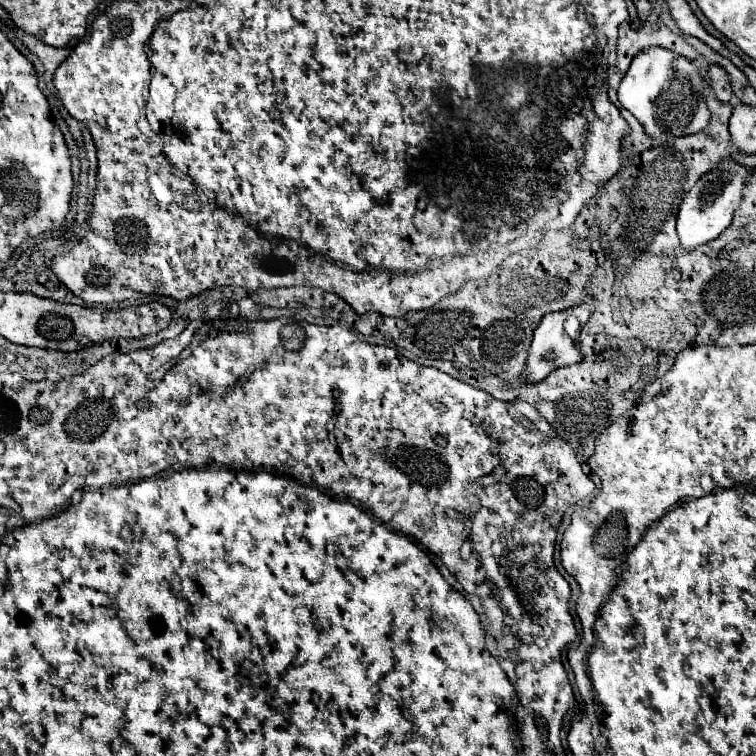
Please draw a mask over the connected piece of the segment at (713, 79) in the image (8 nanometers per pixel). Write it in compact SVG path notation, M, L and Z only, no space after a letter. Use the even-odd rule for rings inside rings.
M710 65L708 75L710 75L710 85L712 85L714 93L718 95L718 99L720 101L730 101L730 97L732 97L730 75L720 65Z

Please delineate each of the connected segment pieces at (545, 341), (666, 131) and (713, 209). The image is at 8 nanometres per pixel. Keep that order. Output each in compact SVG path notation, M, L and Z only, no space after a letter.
M582 305L564 309L564 311L554 311L554 313L548 313L548 315L542 317L540 325L534 331L534 339L532 339L532 347L530 347L528 363L526 363L526 371L524 371L524 375L528 377L528 381L532 381L532 383L542 381L550 371L554 371L558 367L582 361L582 353L578 351L580 327L574 321L572 309L582 309Z
M646 47L626 71L618 87L618 99L644 125L646 133L660 141L664 135L694 135L708 125L710 111L704 89L706 81L694 61L664 47Z
M722 159L716 169L708 171L698 179L698 183L690 189L690 193L684 197L680 211L678 211L678 235L684 249L694 249L696 245L708 243L716 239L732 221L734 211L738 209L742 201L742 189L752 177L752 169L738 165L732 159Z

